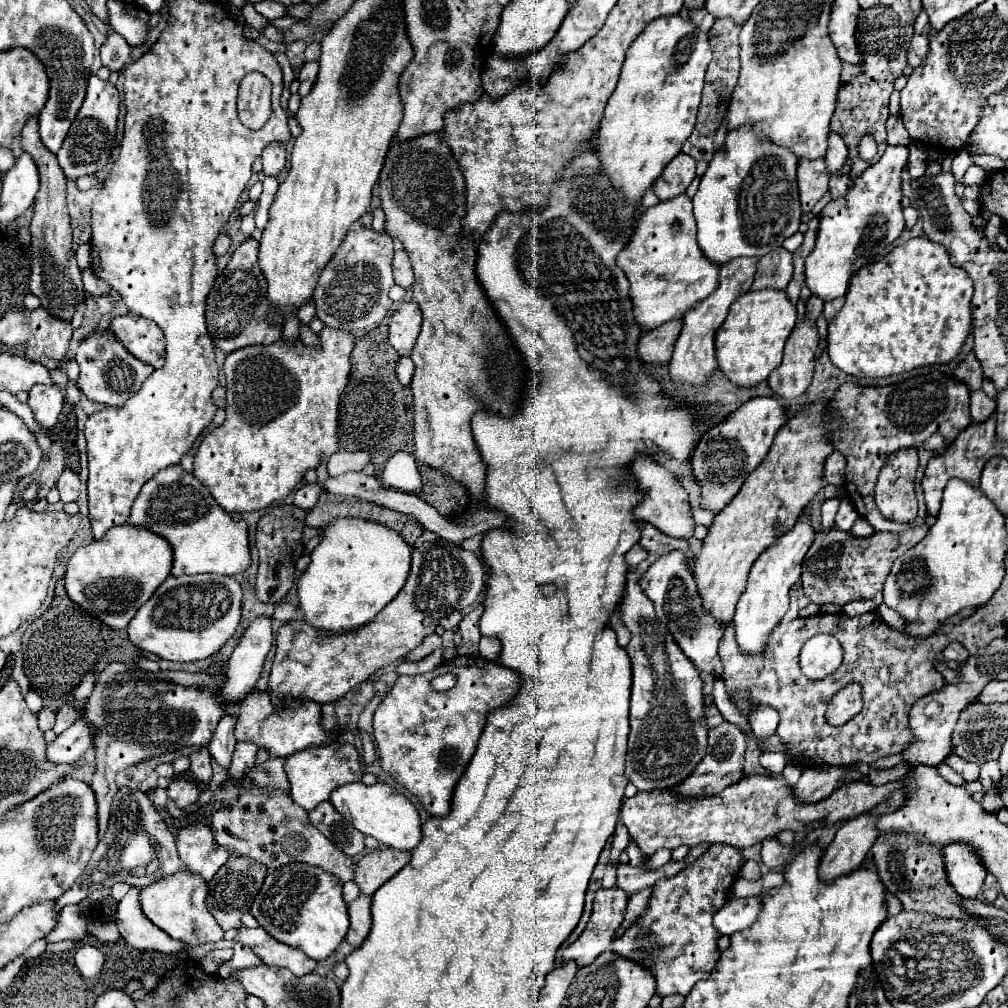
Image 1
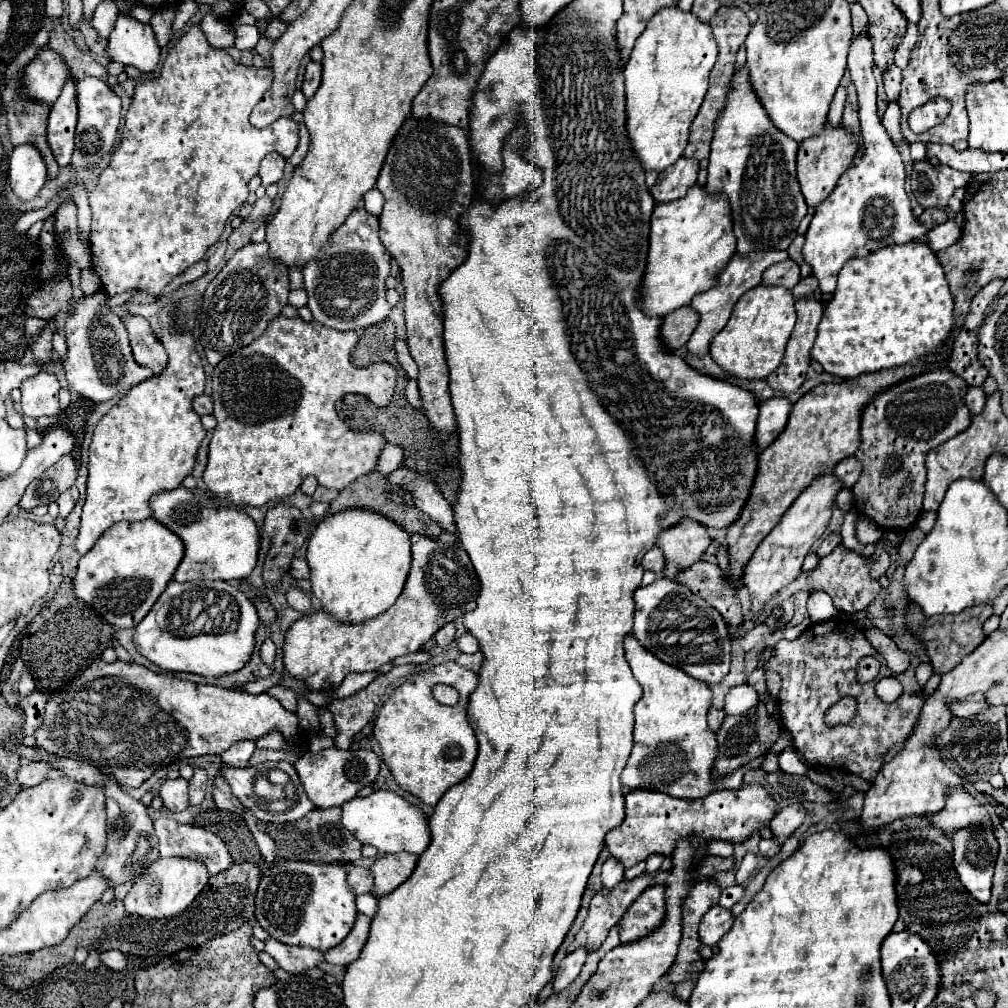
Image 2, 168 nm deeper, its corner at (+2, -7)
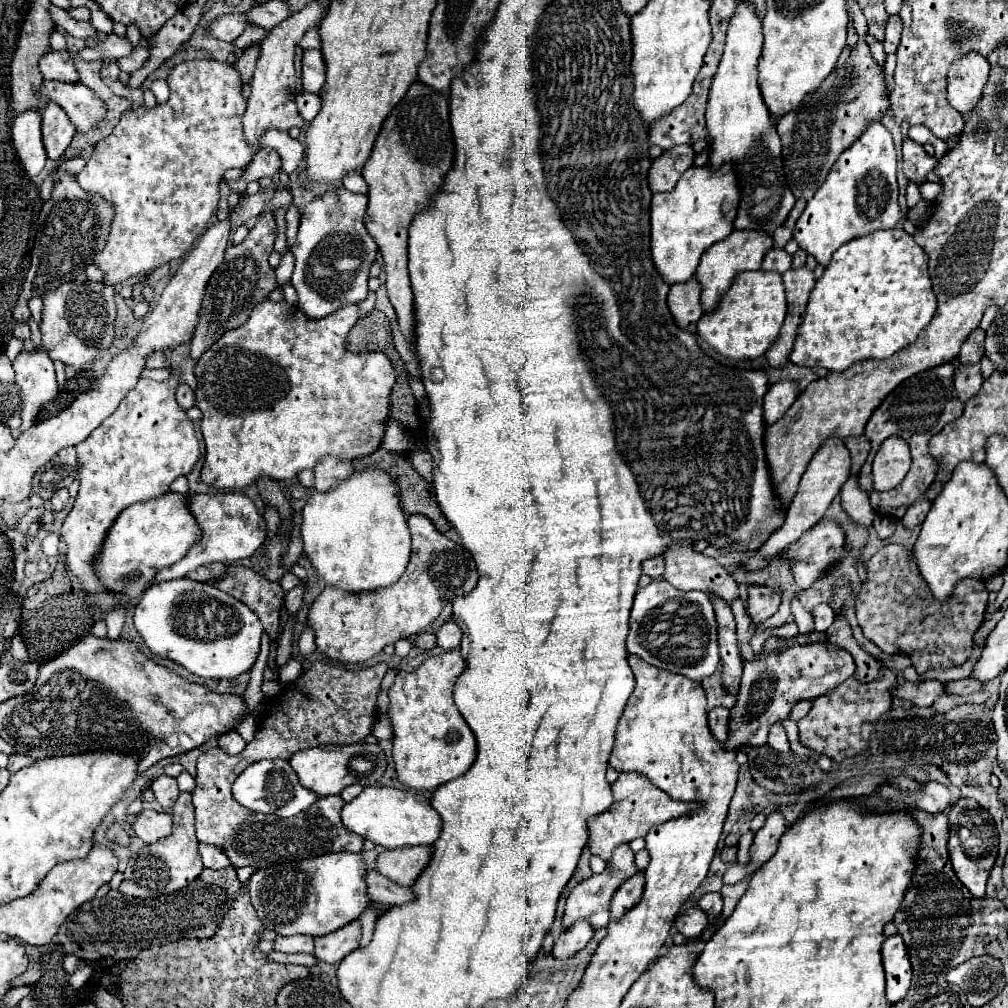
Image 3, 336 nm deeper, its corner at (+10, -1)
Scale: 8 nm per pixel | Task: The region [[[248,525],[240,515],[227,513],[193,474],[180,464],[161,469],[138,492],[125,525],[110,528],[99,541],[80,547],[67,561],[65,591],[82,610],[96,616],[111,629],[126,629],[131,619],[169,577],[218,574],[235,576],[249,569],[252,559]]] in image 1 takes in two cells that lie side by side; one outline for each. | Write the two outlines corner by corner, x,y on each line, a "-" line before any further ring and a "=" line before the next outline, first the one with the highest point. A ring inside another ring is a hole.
180,464
161,469
152,479
149,479
149,482
143,485
131,507
127,524
145,527
146,530
162,535
162,538
170,543
173,550
173,565
171,568
173,577
196,574
235,576
249,569
252,562
246,521
240,515
224,511
218,505
216,499
212,497
208,488
193,474
184,471
=
130,524
110,528
99,541
80,547
67,561
65,591
82,610
111,629
126,629
131,619
171,574
172,546
162,535

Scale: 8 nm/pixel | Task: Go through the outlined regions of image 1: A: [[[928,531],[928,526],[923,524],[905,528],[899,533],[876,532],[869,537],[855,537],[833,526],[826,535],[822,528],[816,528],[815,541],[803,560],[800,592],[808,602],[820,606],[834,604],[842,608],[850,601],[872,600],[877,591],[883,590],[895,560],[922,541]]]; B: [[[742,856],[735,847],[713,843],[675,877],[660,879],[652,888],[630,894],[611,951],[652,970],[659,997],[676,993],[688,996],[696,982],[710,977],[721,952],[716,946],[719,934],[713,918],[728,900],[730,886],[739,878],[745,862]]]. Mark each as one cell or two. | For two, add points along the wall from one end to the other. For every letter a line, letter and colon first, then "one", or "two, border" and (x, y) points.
A: one
B: two, border (652, 888), (645, 909), (621, 935), (615, 938)

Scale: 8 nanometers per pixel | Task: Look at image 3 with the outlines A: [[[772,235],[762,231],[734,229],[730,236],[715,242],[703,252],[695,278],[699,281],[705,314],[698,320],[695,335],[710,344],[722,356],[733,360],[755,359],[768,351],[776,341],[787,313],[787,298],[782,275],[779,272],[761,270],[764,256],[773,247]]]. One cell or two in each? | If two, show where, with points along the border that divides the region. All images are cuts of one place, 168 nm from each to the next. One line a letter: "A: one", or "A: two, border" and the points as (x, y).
A: two, border (760, 269), (741, 271), (731, 281), (717, 306), (712, 311), (705, 312)

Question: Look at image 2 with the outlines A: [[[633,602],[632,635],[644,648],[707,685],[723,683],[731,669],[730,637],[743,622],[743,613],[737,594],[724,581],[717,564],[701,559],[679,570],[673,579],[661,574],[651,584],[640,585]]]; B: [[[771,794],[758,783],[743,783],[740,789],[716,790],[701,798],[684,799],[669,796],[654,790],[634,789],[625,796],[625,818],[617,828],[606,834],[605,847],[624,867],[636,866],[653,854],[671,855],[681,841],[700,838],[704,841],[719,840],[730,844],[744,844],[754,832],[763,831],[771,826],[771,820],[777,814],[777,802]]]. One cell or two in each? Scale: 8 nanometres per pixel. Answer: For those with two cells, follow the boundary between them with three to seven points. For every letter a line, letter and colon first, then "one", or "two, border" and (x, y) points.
A: two, border (673, 579), (688, 587), (697, 596), (711, 605), (727, 623), (728, 631), (731, 634)
B: one

